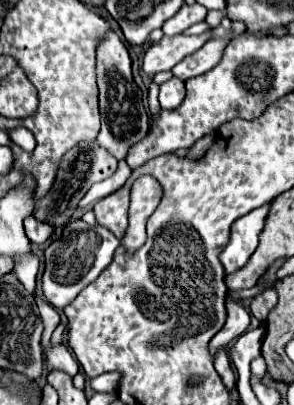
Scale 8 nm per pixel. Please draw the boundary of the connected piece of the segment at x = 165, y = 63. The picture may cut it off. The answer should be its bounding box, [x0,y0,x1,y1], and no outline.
[142,29,212,75]

